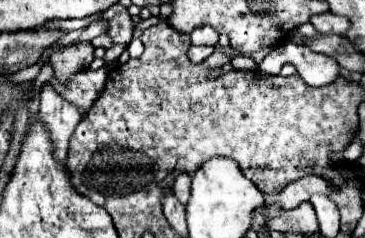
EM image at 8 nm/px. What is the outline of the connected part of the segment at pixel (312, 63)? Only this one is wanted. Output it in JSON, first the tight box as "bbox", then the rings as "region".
{"bbox":[258,39,340,87],"region":[[[292,39],[280,43],[276,51],[270,51],[258,65],[258,70],[268,75],[278,75],[282,65],[290,63],[296,67],[298,75],[310,85],[310,87],[322,87],[326,83],[332,83],[340,75],[338,63],[326,55],[318,55],[310,51],[306,45],[298,45]]]}

